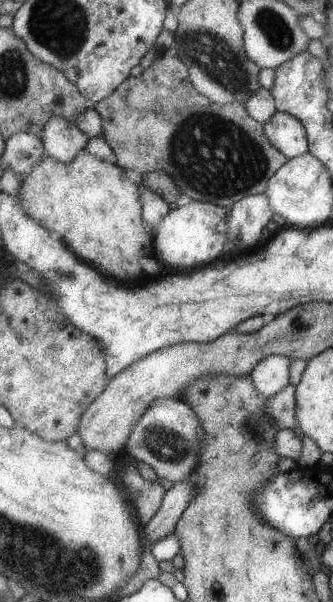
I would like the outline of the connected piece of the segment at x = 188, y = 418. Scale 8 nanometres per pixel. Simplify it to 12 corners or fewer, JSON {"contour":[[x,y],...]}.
{"contour":[[157,398],[125,450],[162,483],[187,480],[205,432],[185,402]]}

